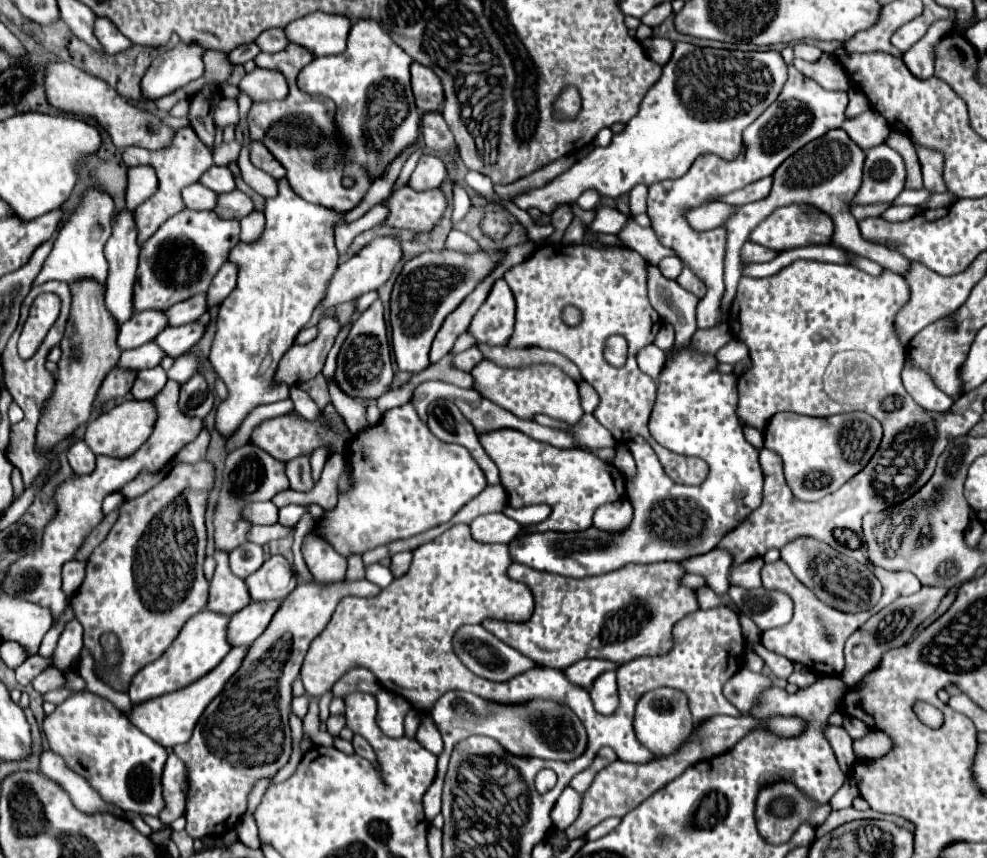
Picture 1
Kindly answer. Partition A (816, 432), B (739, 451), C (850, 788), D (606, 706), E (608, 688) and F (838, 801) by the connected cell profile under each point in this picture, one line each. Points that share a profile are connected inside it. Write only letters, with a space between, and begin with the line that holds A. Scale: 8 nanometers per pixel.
A
B
C F
D E

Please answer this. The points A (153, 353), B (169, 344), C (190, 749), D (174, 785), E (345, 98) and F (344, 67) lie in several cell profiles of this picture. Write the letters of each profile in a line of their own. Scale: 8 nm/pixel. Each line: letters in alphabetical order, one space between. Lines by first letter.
A
B
C
D
E F

